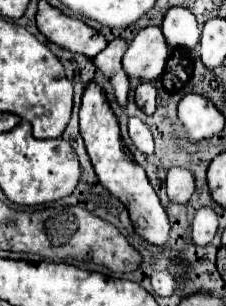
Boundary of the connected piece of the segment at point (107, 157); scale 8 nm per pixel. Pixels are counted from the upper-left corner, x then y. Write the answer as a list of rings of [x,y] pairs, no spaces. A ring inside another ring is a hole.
[[[91,84],[83,94],[83,104],[81,104],[81,110],[79,110],[79,126],[81,126],[81,136],[85,140],[87,154],[91,158],[91,164],[95,168],[95,174],[97,174],[101,186],[107,188],[109,194],[113,194],[115,198],[119,198],[127,206],[131,224],[135,228],[139,228],[135,232],[143,240],[147,240],[155,246],[167,246],[171,226],[169,226],[169,218],[165,214],[165,208],[161,206],[157,192],[149,184],[145,170],[133,160],[133,156],[125,148],[125,144],[119,136],[117,118],[115,118],[113,110],[109,108],[103,90],[95,84]],[[137,220],[139,220],[139,226],[137,226]]]

